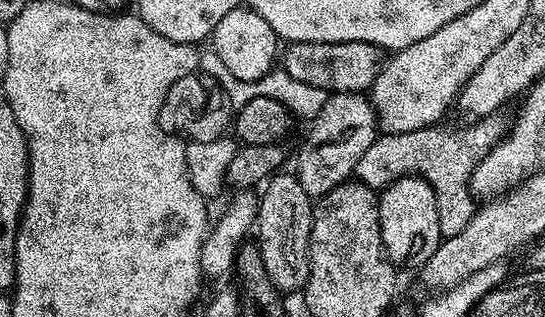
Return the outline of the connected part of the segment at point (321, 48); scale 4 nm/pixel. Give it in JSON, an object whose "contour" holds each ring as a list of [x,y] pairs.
{"contour":[[[302,42],[301,44],[293,43],[289,48],[292,49],[285,54],[283,64],[289,76],[298,82],[306,83],[307,86],[320,87],[329,94],[337,92],[367,93],[386,63],[385,49],[370,42],[338,42],[337,44],[334,42]]]}

